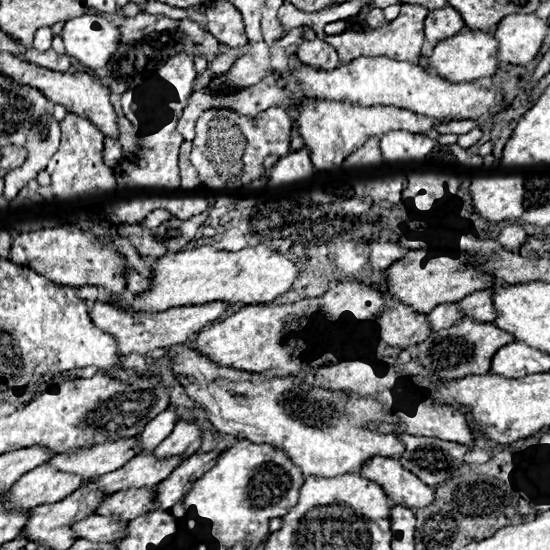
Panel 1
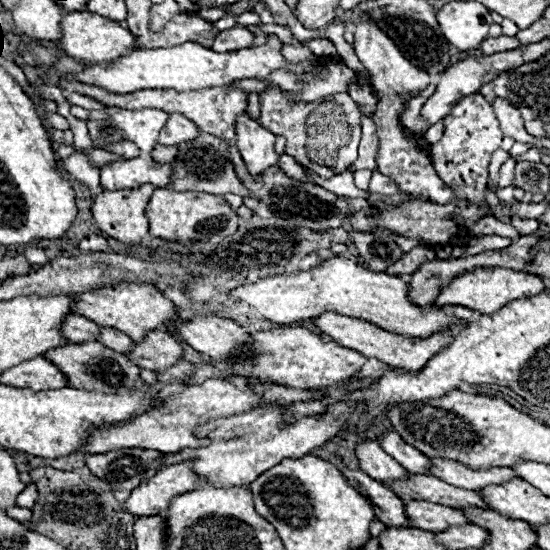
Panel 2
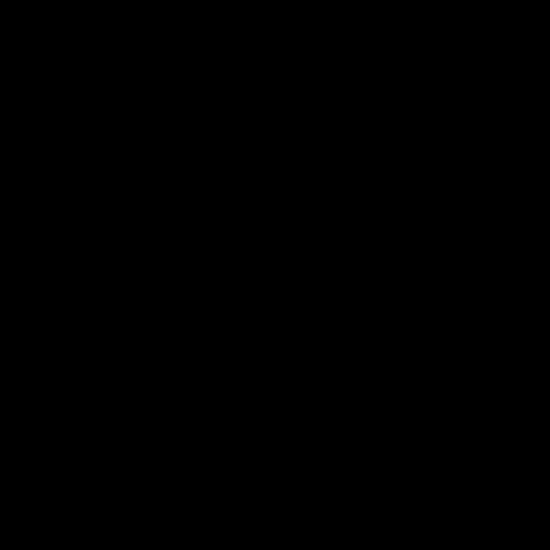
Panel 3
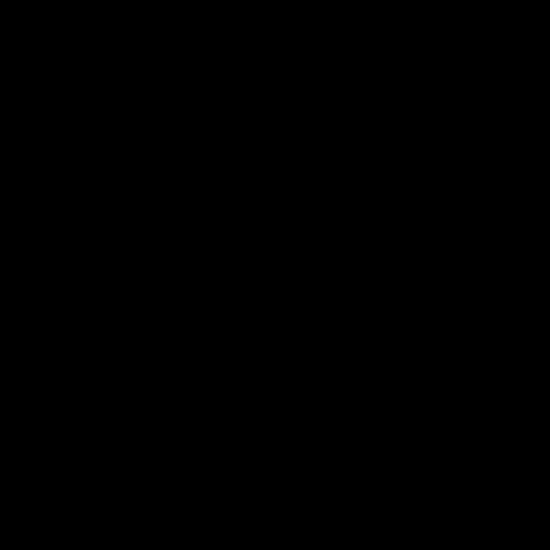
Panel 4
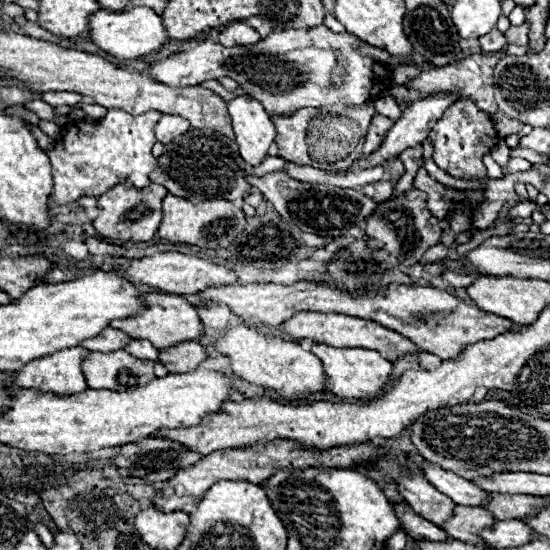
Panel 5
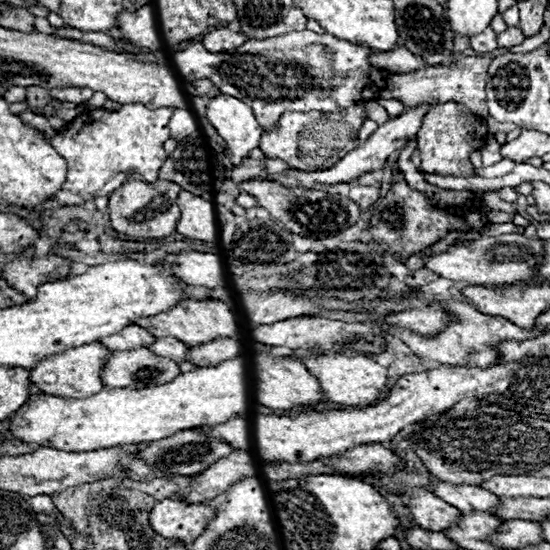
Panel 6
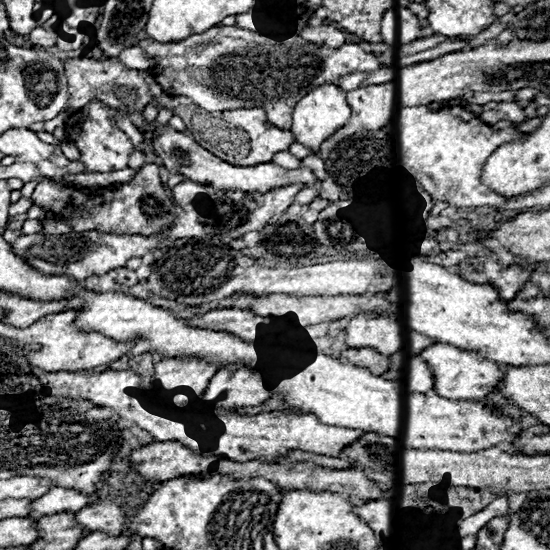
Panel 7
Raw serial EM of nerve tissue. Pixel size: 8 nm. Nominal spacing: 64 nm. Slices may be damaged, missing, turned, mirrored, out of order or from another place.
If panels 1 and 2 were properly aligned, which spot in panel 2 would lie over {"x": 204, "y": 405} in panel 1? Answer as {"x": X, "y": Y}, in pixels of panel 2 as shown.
{"x": 344, "y": 419}

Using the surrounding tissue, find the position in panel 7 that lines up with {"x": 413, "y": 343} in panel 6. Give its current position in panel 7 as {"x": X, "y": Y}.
{"x": 133, "y": 341}

